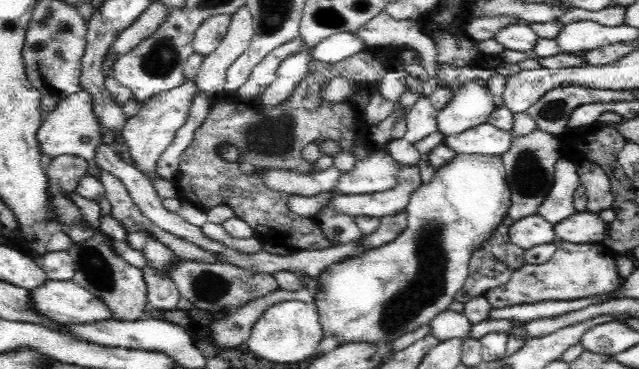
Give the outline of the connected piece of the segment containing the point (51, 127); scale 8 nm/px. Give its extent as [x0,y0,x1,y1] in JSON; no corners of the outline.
[37,89,102,172]

